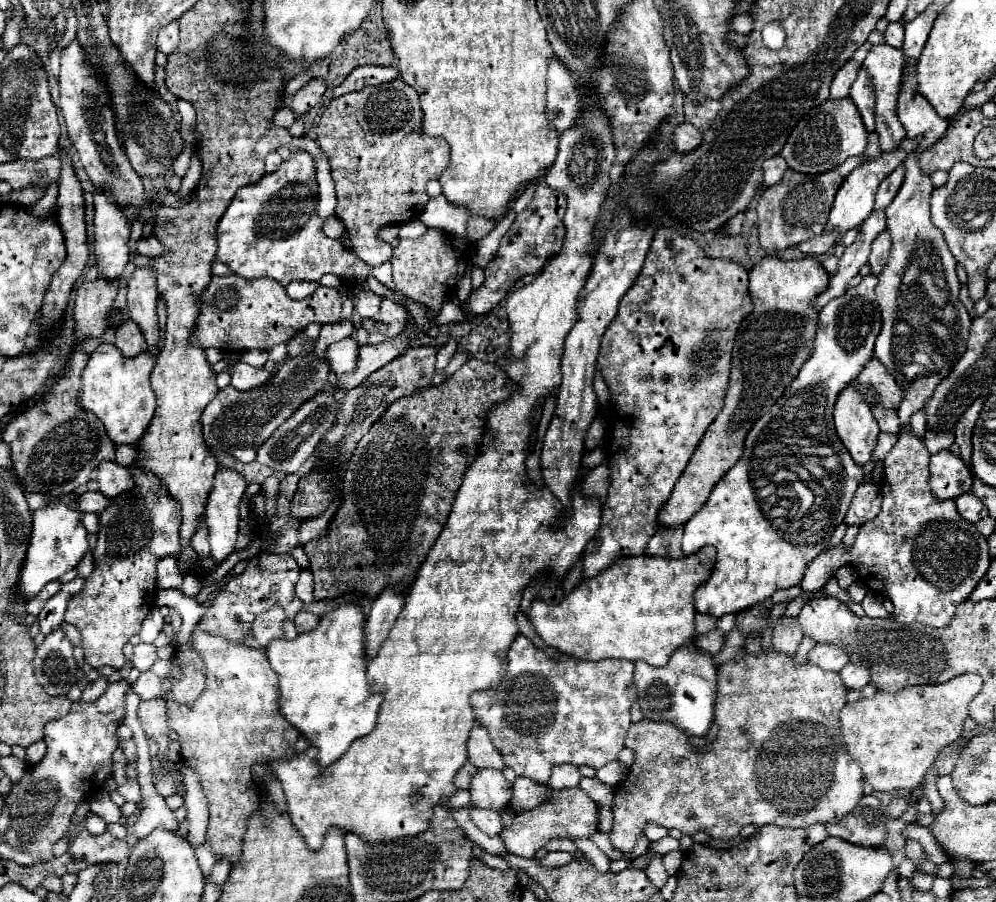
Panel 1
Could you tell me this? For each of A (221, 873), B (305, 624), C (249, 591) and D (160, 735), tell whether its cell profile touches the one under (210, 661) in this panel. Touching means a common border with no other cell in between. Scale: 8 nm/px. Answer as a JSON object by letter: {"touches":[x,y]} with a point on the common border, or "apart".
{"A":{"touches":[226,858]},"B":"apart","C":{"touches":[220,636]},"D":{"touches":[157,698]}}

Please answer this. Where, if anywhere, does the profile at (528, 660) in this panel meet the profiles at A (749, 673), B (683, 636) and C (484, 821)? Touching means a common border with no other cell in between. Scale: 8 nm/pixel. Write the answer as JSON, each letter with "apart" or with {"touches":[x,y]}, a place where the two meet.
{"A":{"touches":[626,734]},"B":{"touches":[596,659]},"C":"apart"}

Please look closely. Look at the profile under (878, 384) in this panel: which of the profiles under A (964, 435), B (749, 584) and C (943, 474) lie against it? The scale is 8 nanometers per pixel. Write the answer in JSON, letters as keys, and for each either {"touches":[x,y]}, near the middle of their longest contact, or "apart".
{"A":"apart","B":{"touches":[861,369]},"C":"apart"}

